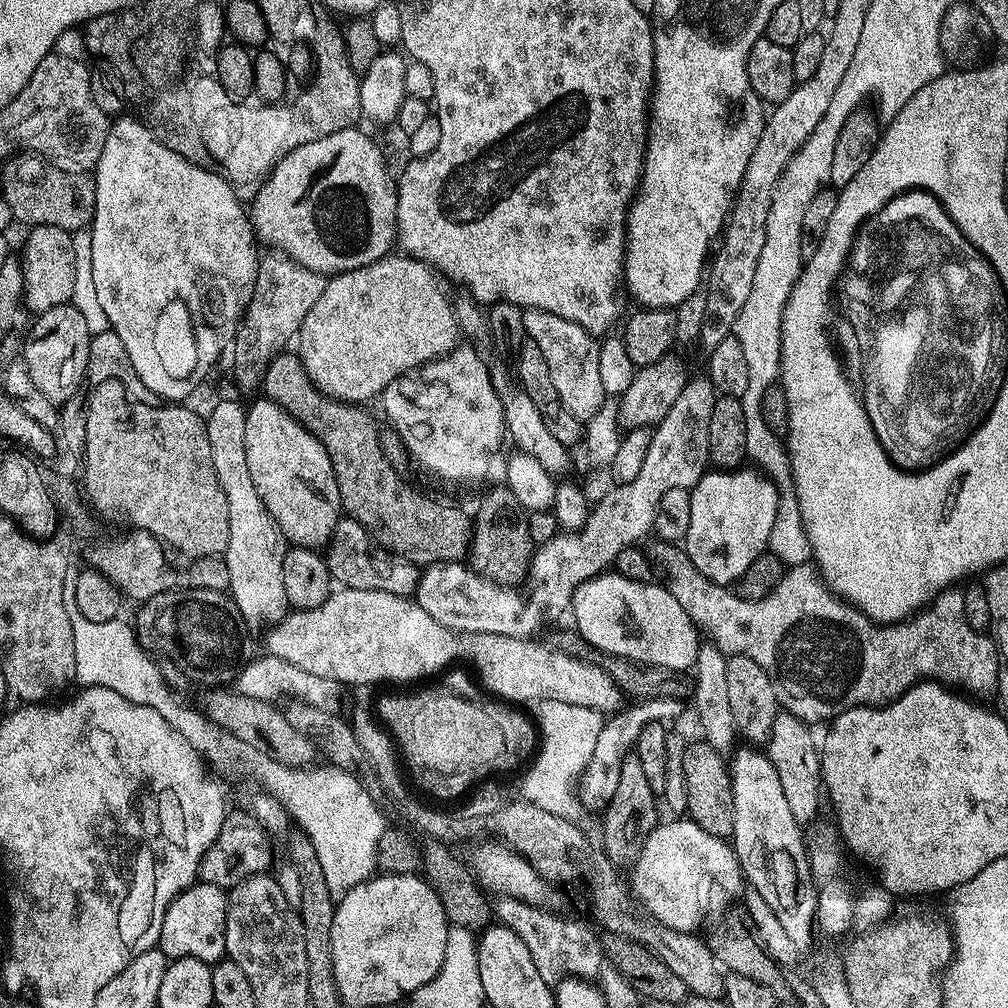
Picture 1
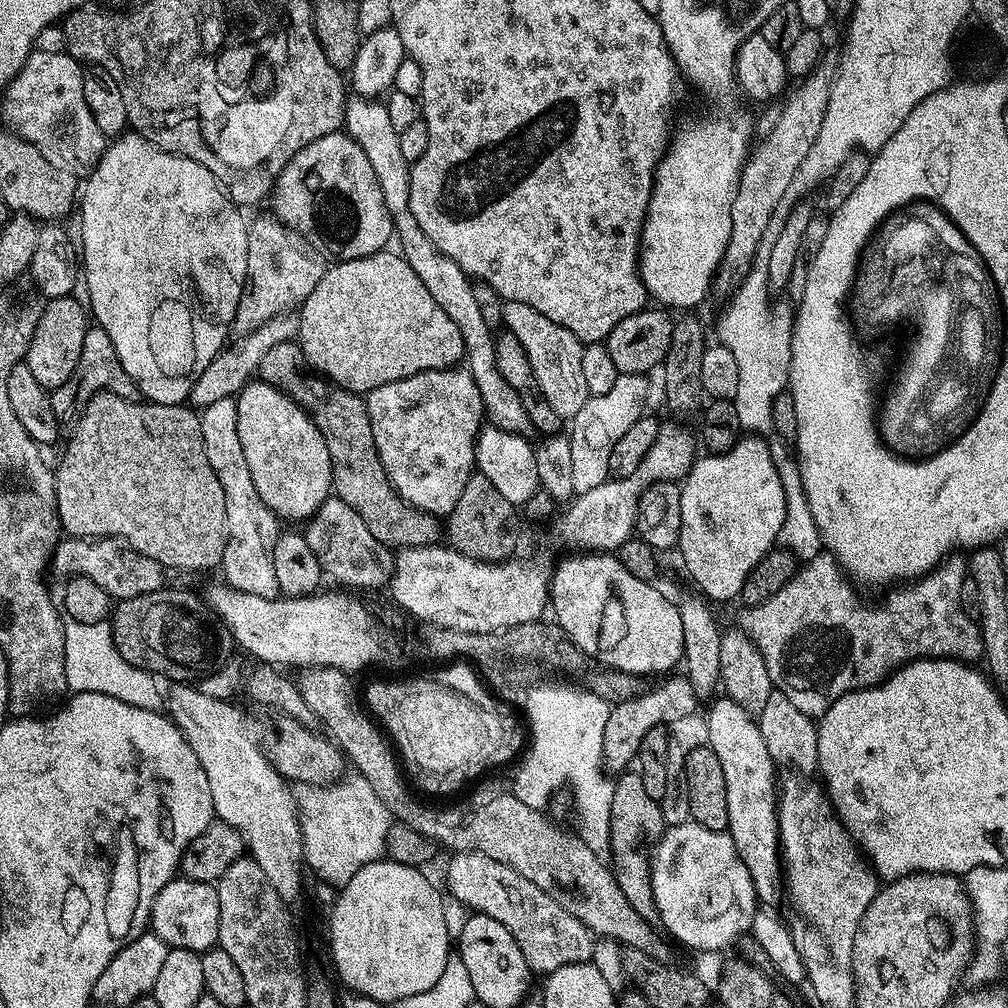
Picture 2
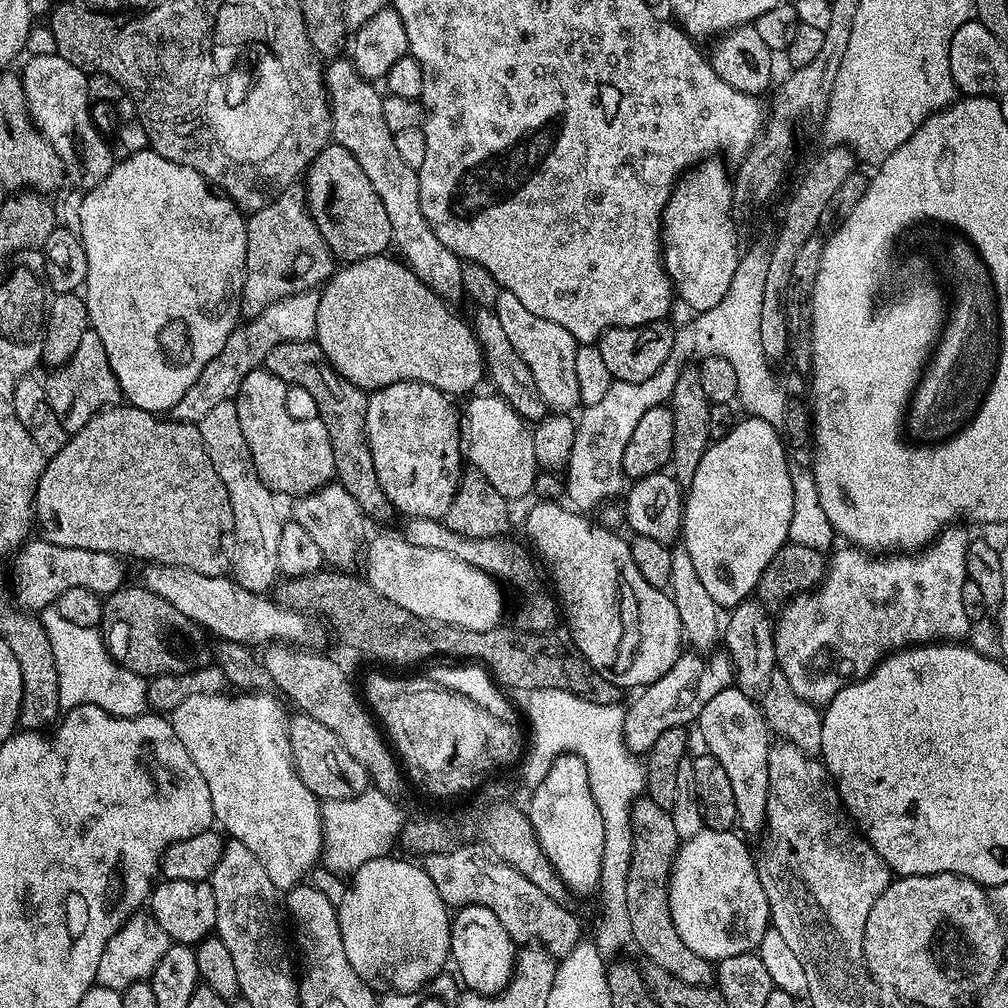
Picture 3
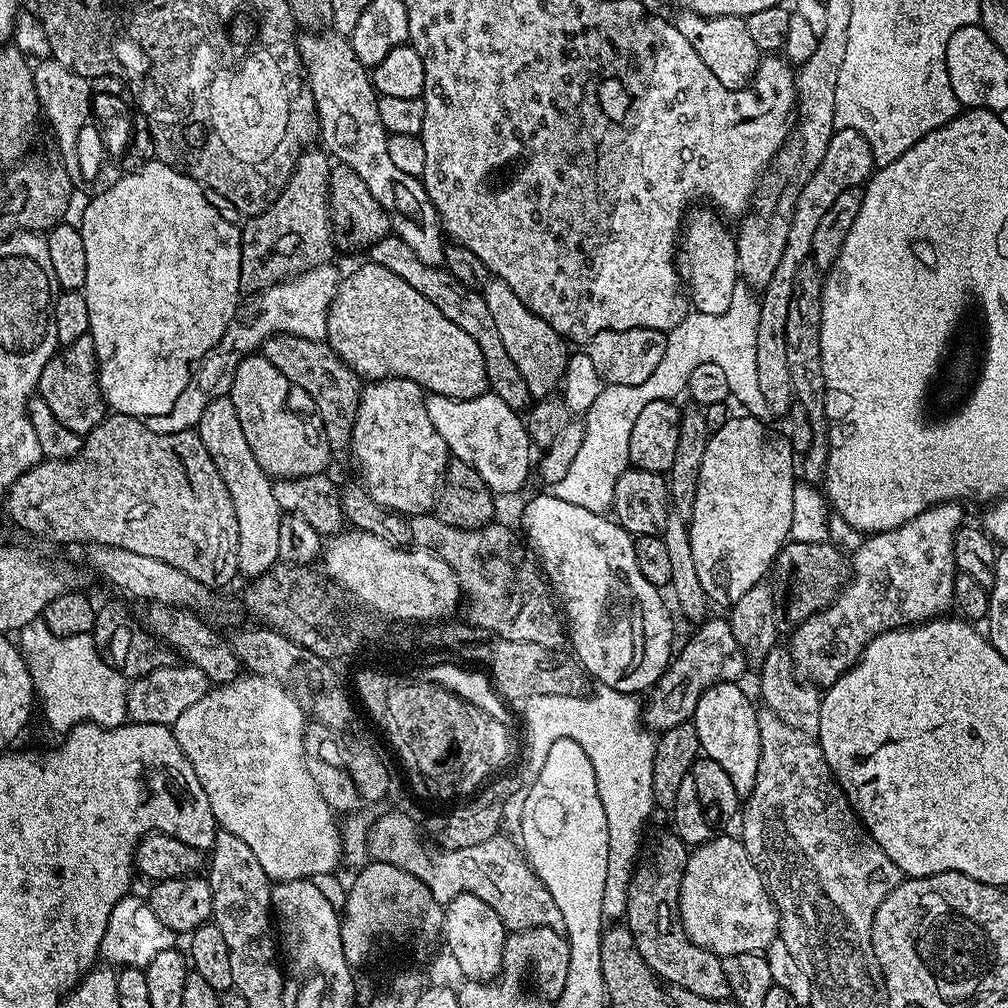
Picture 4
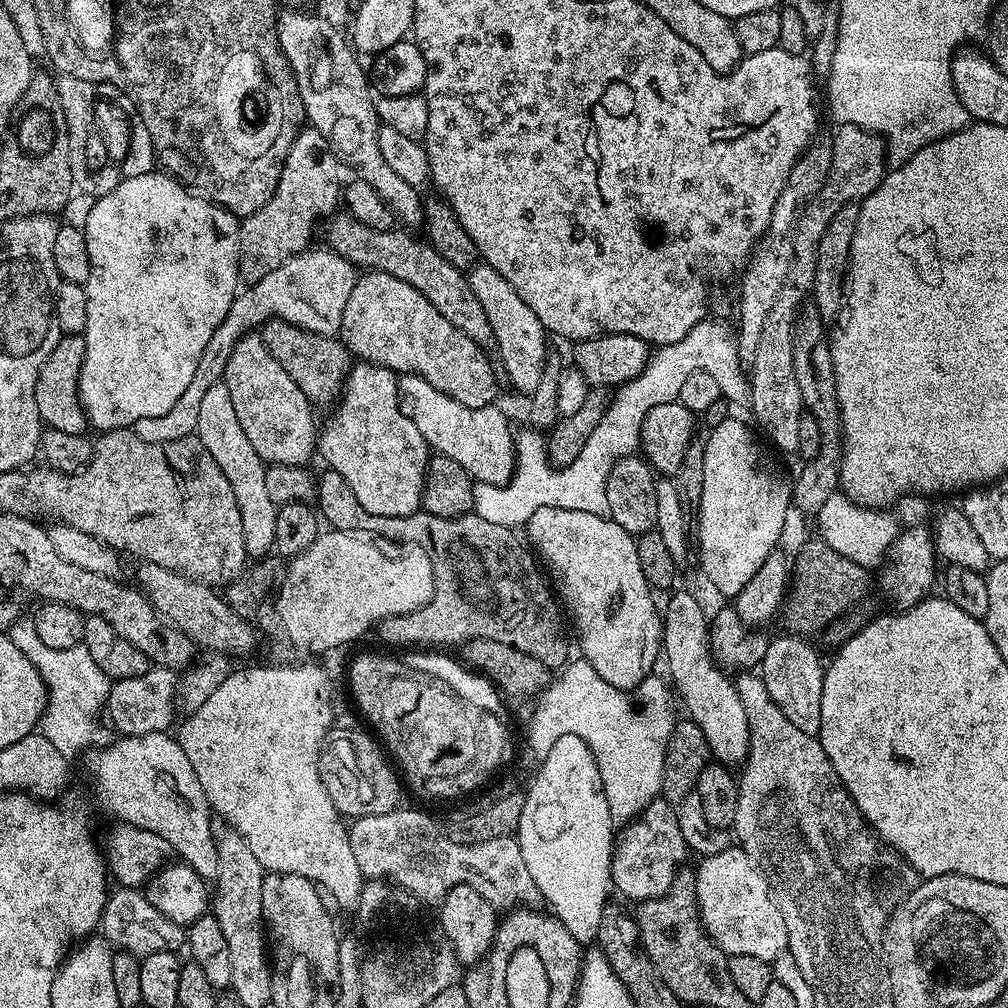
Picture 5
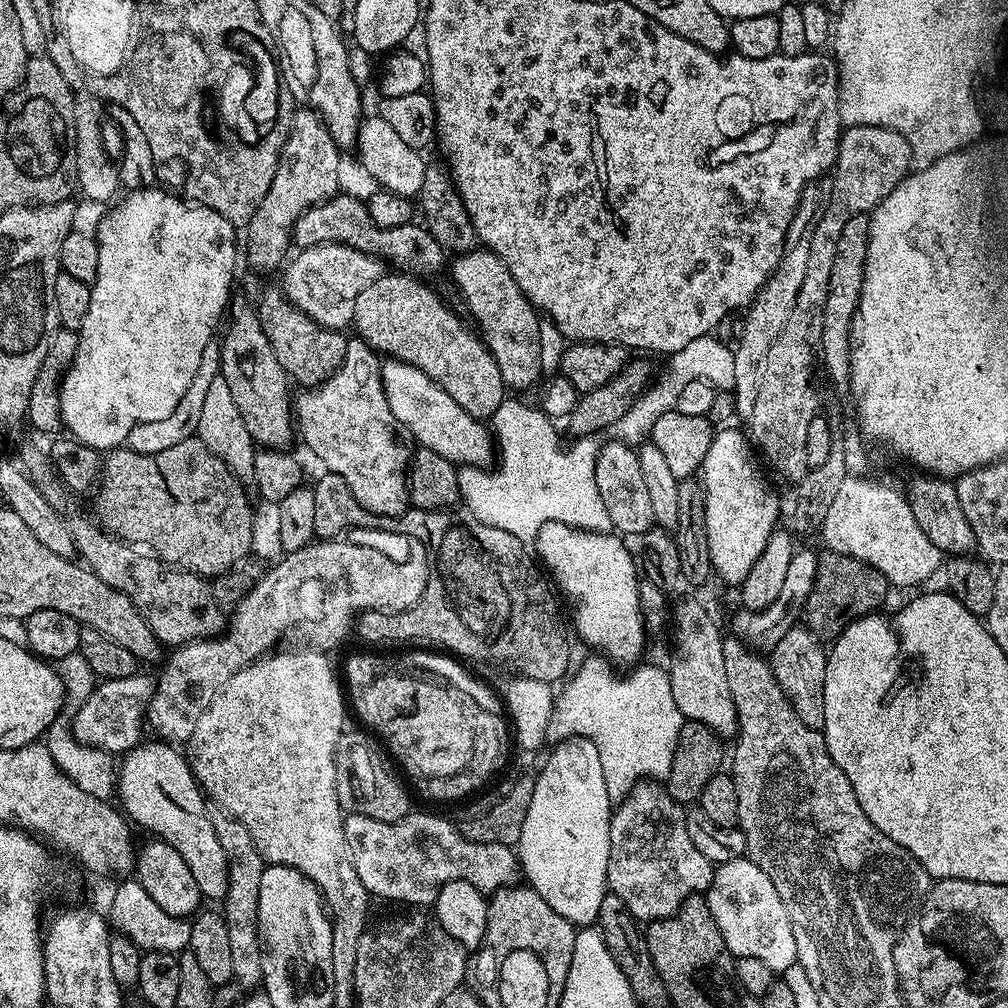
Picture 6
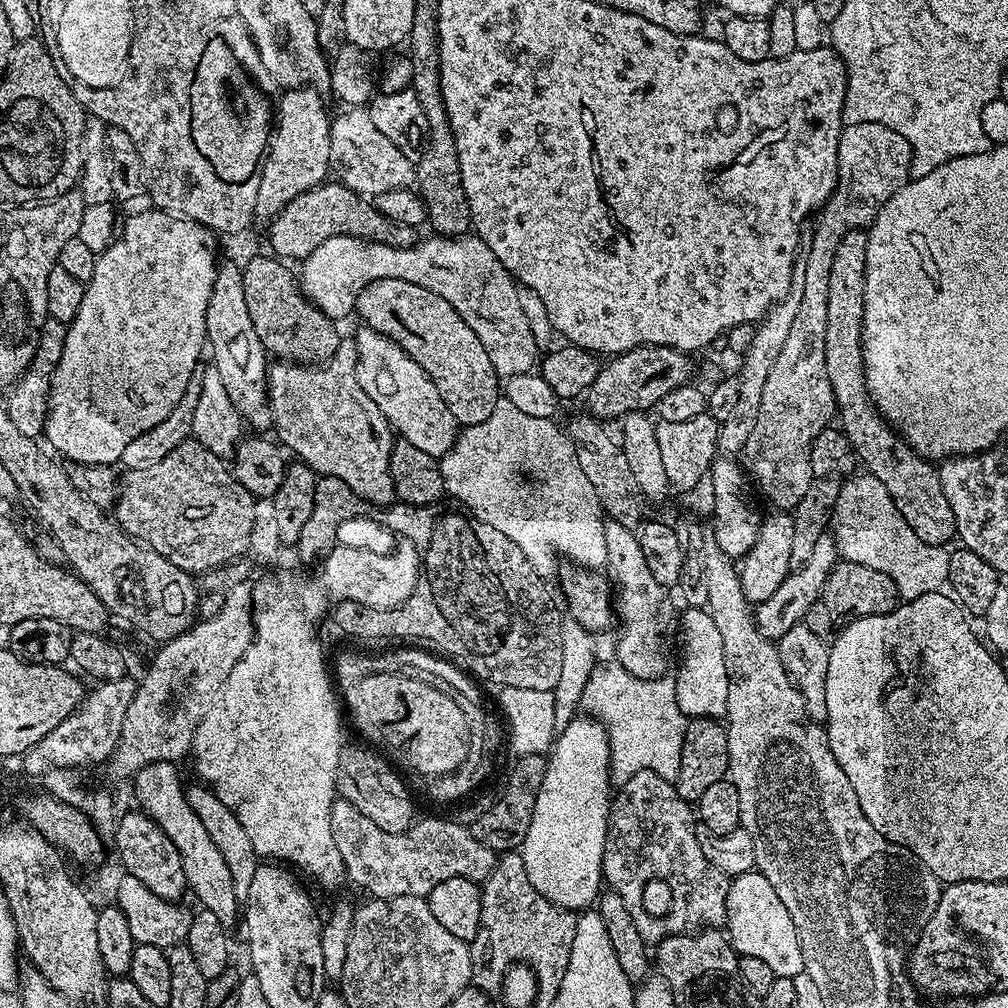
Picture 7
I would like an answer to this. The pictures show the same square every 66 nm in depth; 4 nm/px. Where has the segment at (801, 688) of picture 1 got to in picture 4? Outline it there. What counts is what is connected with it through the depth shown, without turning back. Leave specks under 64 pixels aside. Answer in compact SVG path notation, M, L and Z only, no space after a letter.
M960 502L936 504L910 522L891 528L889 532L869 535L857 545L850 556L850 575L837 596L822 610L791 629L792 667L805 681L817 686L832 684L859 662L864 647L878 634L891 628L911 628L914 624L924 624L953 611L954 582L958 575L954 538L965 523L964 508Z

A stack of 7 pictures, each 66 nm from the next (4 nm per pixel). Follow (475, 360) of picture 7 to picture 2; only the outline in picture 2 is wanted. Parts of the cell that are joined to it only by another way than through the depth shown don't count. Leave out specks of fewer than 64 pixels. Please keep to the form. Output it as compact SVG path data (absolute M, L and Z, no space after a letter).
M396 250L375 252L366 258L354 258L353 260L341 260L333 263L325 271L324 277L318 282L318 286L314 286L310 298L304 300L302 313L299 319L298 343L301 350L306 354L309 364L321 376L331 380L333 384L349 388L351 392L367 394L374 391L378 386L393 384L399 380L404 380L407 376L417 376L419 372L439 372L442 368L454 368L466 356L464 339L462 334L458 332L458 326L454 326L454 322L450 322L450 314L446 314L446 310L442 310L442 306L438 306L438 302L434 302L433 296L430 295L430 290L426 290L426 286L422 284L422 278L418 278L418 274L414 274L414 270L410 270L410 262L406 262L399 251Z

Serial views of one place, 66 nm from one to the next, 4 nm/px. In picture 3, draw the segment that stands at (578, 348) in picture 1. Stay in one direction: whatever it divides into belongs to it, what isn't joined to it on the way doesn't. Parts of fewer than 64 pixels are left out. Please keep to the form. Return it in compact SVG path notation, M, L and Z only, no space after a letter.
M501 291L494 309L498 322L506 330L514 350L518 350L522 362L530 368L534 376L534 386L538 386L538 394L548 403L549 409L560 414L568 414L575 405L581 403L578 379L575 374L575 354L578 342L566 330L566 326L558 326L558 322L550 322L546 318L538 318L538 314L530 314L512 292Z

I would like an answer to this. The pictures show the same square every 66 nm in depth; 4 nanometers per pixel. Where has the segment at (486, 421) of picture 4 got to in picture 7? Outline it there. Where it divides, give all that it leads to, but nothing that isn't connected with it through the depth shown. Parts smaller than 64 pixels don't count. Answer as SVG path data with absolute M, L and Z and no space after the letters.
M364 326L361 332L354 336L356 341L356 377L370 394L374 406L382 410L388 419L388 425L399 439L410 442L410 446L418 446L425 454L434 457L445 456L456 445L458 425L454 414L450 414L450 406L442 402L442 394L438 394L438 386L388 336L378 334L374 329Z

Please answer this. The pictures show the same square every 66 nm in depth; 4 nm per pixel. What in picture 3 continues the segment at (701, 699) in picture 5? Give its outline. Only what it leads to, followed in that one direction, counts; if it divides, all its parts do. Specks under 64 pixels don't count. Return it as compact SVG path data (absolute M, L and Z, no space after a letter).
M729 686L714 694L706 702L698 718L698 729L704 739L707 755L718 758L730 777L734 790L734 806L739 827L745 833L761 831L764 828L764 807L768 797L768 749L770 729L764 720L761 705L755 699L735 686Z

